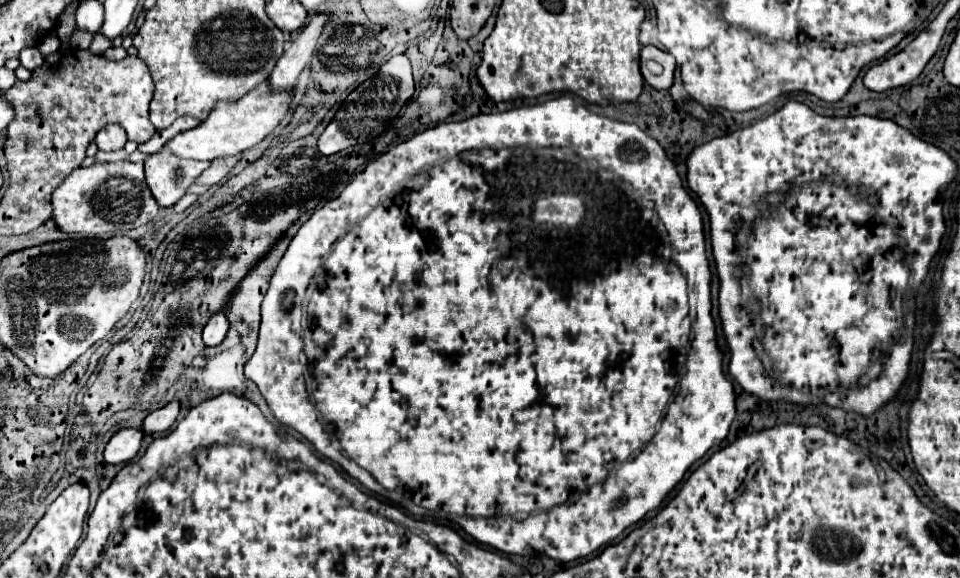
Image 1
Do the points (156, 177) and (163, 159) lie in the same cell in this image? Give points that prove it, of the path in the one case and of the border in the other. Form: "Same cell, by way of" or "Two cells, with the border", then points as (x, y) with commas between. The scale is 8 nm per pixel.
Same cell, by way of (164, 168)

